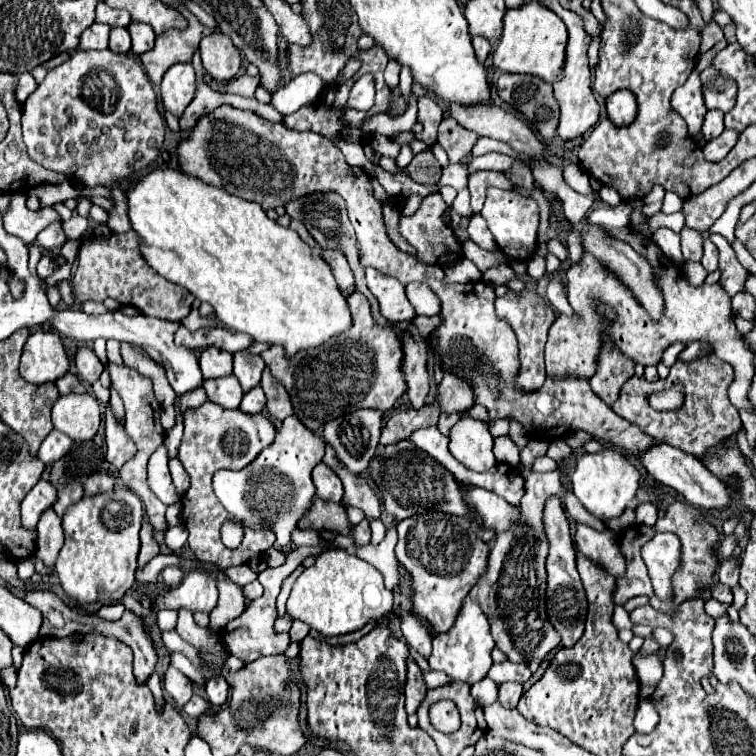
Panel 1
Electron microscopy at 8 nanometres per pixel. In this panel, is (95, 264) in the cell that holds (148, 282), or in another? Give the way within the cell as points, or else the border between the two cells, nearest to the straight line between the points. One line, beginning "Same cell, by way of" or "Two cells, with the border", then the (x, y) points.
Same cell, by way of (121, 272)

